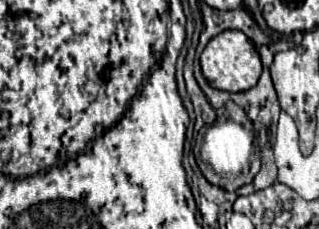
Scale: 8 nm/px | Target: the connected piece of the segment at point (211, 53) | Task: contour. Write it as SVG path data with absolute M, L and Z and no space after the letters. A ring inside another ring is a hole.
M223 31L217 37L213 37L209 45L205 47L205 51L201 53L201 69L211 87L237 93L237 91L247 91L253 85L257 85L261 77L261 57L255 45L249 41L249 37L245 37L245 33Z

